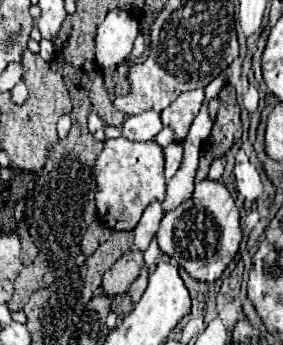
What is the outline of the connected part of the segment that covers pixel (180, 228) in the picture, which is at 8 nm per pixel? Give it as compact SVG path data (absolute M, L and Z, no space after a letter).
M202 180L196 184L192 196L192 208L188 210L188 202L180 204L174 212L168 212L162 218L160 230L156 234L160 250L178 260L178 264L200 282L216 282L224 268L238 252L238 244L242 238L240 230L240 212L230 196L228 188L222 182Z

